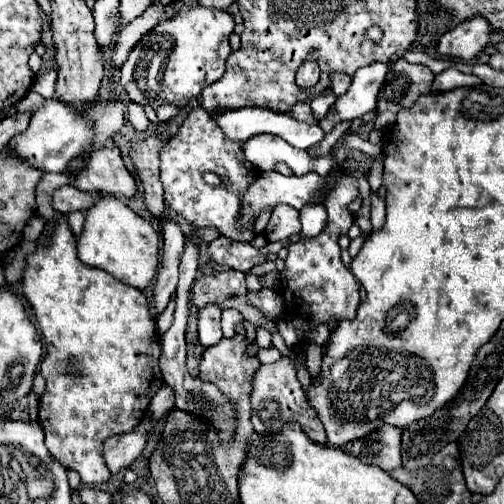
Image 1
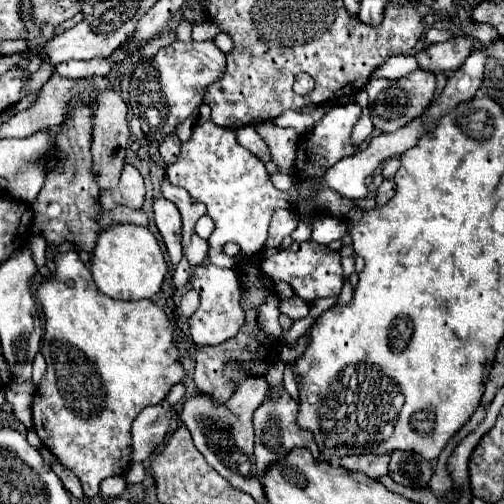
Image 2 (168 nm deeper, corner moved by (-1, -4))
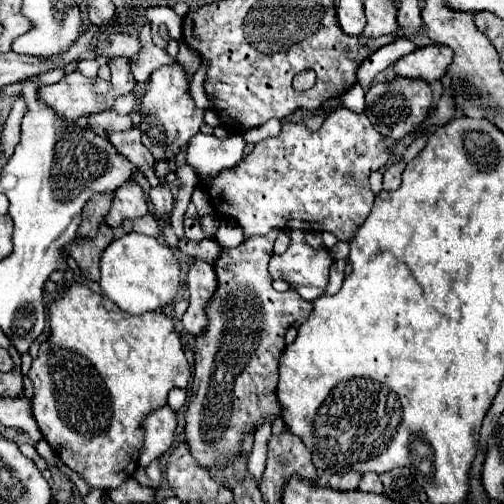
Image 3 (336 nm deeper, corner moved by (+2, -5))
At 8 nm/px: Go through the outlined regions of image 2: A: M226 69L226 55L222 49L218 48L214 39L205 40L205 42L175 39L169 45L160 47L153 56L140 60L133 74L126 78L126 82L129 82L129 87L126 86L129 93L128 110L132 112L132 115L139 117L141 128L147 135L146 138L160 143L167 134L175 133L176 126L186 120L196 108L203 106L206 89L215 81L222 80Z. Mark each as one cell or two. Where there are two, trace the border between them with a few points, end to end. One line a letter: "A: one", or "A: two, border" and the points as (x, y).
A: one

